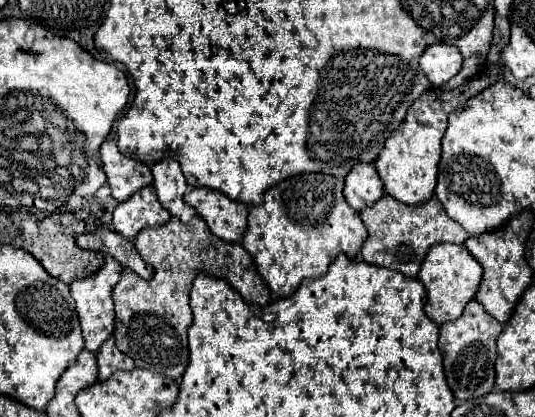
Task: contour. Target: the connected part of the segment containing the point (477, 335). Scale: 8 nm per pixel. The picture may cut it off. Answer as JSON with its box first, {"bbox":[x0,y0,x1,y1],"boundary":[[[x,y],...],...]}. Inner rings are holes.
{"bbox":[439,300,503,400],"boundary":[[[471,300],[457,320],[439,326],[439,350],[443,356],[445,378],[457,400],[485,396],[487,392],[493,390],[495,386],[493,364],[497,356],[495,340],[501,334],[501,328],[503,324],[499,324],[493,316],[489,316],[477,300]]]}

